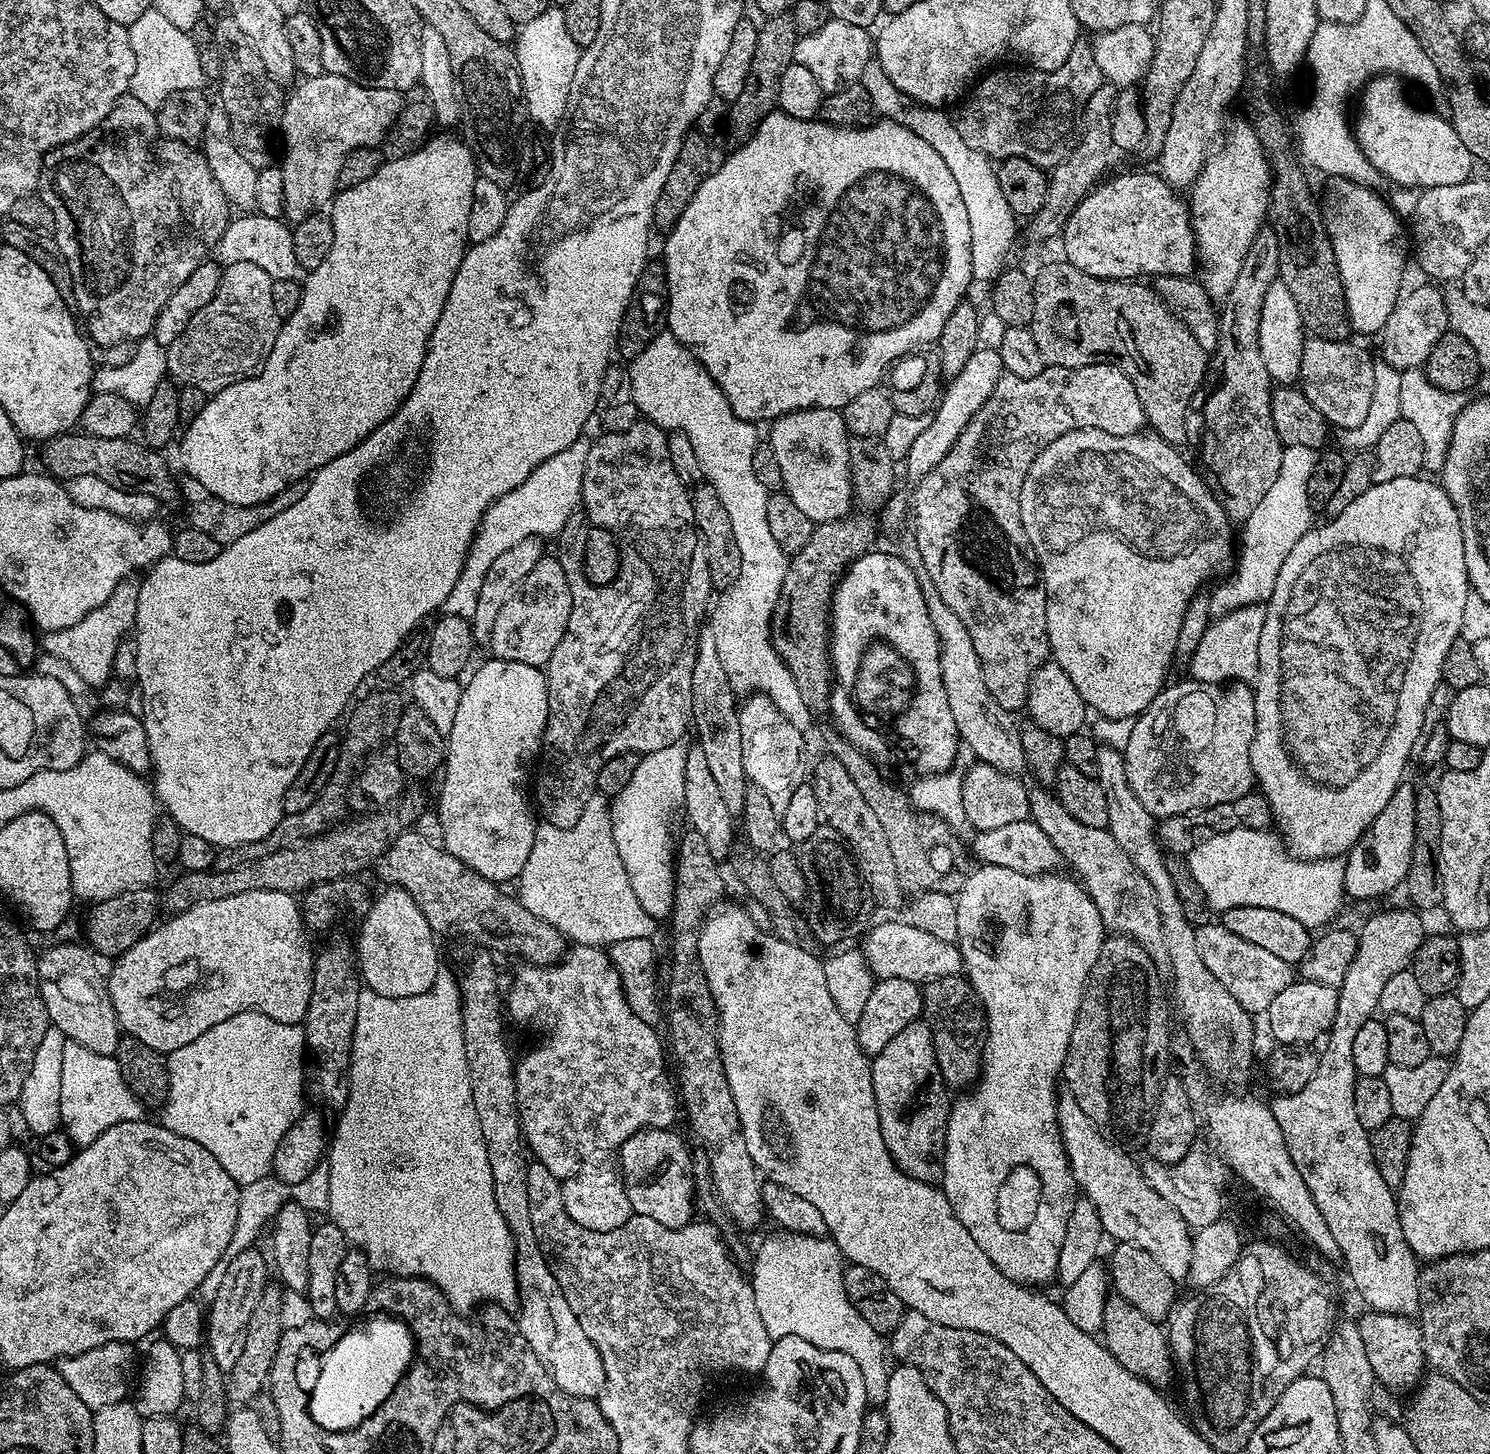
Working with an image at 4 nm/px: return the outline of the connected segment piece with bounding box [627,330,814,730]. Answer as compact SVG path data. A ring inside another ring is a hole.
M667 330L658 333L642 354L631 357L627 370L637 413L651 424L665 430L678 430L690 438L690 446L694 446L694 454L698 454L703 479L717 492L718 501L726 506L734 526L741 569L733 584L719 593L720 601L718 596L710 612L710 630L718 645L718 658L722 658L722 670L726 670L737 693L768 696L794 726L807 729L814 716L813 709L802 702L794 674L790 674L772 645L772 615L789 557L770 535L770 526L766 523L766 502L770 494L762 482L754 478L757 425L734 414L726 394L702 367L700 359Z

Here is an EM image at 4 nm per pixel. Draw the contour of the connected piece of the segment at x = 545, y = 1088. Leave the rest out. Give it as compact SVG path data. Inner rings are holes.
M577 944L565 951L564 959L556 964L541 966L538 964L525 963L517 970L512 985L506 992L506 1016L509 1021L516 1024L540 1024L552 1028L548 1040L541 1042L537 1048L532 1048L524 1057L515 1061L516 1070L516 1112L520 1115L520 1133L524 1135L524 1143L535 1163L546 1166L550 1174L561 1182L569 1178L580 1169L580 1165L587 1164L593 1159L595 1152L615 1153L628 1138L638 1134L643 1128L672 1128L676 1120L676 1108L678 1112L678 1092L674 1087L674 1080L668 1077L668 1064L664 1061L666 1056L666 1044L655 1031L653 1025L647 1024L630 1006L624 997L624 991L620 989L620 979L612 965L612 957L603 947L590 944Z

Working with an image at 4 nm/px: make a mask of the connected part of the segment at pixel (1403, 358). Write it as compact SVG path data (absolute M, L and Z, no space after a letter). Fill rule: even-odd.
M1431 283L1428 284L1414 289L1413 292L1405 291L1400 299L1396 301L1390 318L1384 323L1382 335L1379 337L1381 339L1379 355L1390 366L1403 370L1405 368L1420 368L1421 366L1427 365L1430 350L1440 341L1442 334L1449 331L1448 306L1445 293L1440 293L1438 289L1431 288L1431 286L1436 286L1433 286Z

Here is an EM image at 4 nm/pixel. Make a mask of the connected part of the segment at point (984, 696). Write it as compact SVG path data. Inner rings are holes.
M921 579L920 589L926 598L926 606L930 614L930 622L934 622L934 630L940 639L940 665L942 666L942 682L946 686L946 698L950 701L950 714L954 714L954 726L958 730L965 749L976 755L975 759L983 764L994 766L1003 772L1020 774L1025 771L1024 755L1019 731L1007 724L1006 714L998 702L986 690L986 678L982 678L982 666L978 662L978 654L974 654L974 642L970 642L970 634L958 614L942 602L938 590L928 579Z

